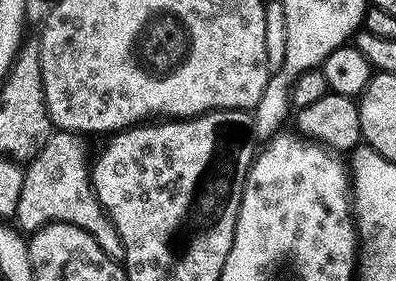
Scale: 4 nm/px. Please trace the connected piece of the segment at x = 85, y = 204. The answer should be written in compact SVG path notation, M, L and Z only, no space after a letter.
M55 131L32 161L24 166L25 178L23 191L19 191L16 224L22 230L36 231L53 221L66 221L86 229L109 257L124 258L125 248L121 236L117 234L108 212L101 208L93 190L91 161L88 156L85 158L85 145L81 141L84 140L78 134Z

